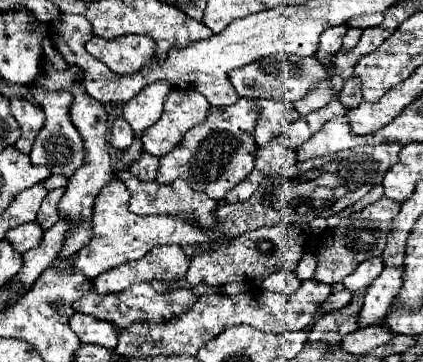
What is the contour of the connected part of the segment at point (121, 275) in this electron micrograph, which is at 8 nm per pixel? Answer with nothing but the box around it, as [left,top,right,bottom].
[92,245,190,295]

